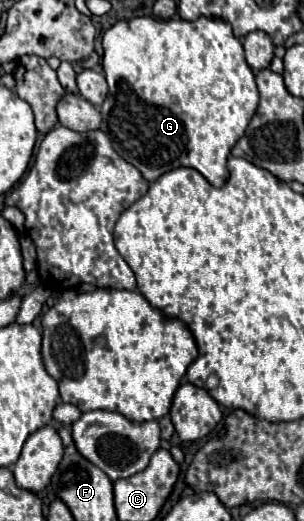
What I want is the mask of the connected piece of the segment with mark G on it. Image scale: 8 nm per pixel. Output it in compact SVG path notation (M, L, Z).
M133 17L133 19L125 19L125 21L117 21L111 29L105 31L103 35L103 71L109 83L109 95L101 107L101 115L103 115L103 125L101 129L111 137L113 141L113 149L125 159L129 161L133 167L137 167L141 171L141 175L147 181L155 181L157 177L161 177L163 173L177 169L177 167L193 167L197 169L213 187L223 187L229 171L227 171L227 157L233 149L233 145L241 139L241 133L245 133L253 113L257 111L259 105L259 91L255 85L255 75L249 69L247 61L245 61L245 53L243 53L243 45L241 41L233 35L233 29L227 21L221 19L209 19L209 17L199 17L197 21L183 21L183 19L167 19L167 21L157 21L153 17Z

